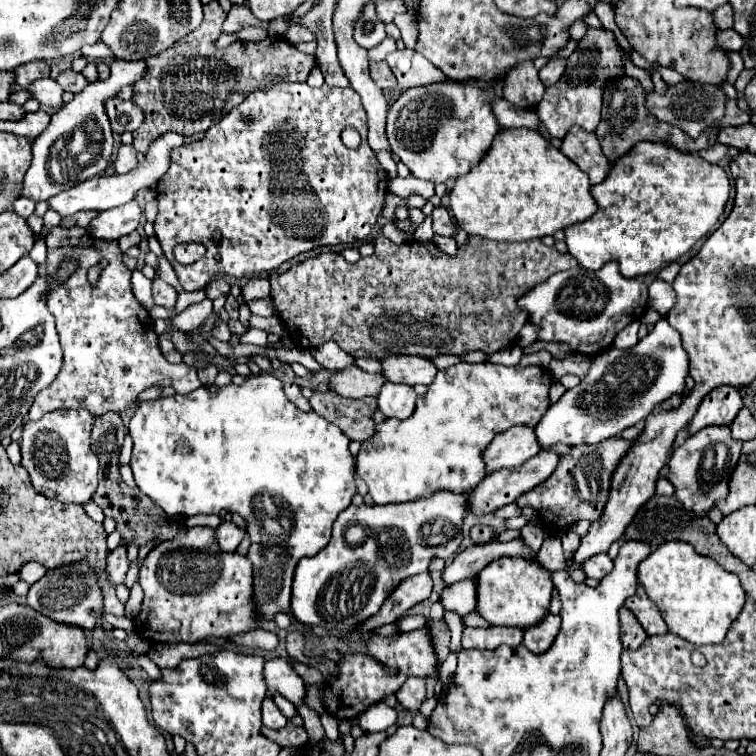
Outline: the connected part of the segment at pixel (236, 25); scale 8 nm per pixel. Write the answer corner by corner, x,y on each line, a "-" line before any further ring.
232,5
232,9
228,11
228,17
224,21
224,33
234,33
246,25
260,25
260,27
268,27
268,23
258,21
256,17
252,17
252,11
246,5

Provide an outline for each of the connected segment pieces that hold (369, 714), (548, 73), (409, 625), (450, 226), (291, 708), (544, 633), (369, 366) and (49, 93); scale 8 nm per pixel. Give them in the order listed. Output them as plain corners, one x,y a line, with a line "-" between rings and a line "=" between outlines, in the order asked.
380,701
378,705
368,707
362,715
360,715
360,727
368,733
374,731
386,731
390,725
394,725
398,719
398,713
394,707
388,707
384,701
=
560,57
550,59
550,61
544,65
544,69
540,71
540,79
542,79
542,83
548,85
548,87
554,85
554,83
562,77
564,69
566,69
566,59
560,59
=
408,615
408,617
400,619
400,621
396,621
396,625
398,625
400,631
416,631
416,629
425,626
425,617
421,615
=
444,205
434,207
432,211
432,221
434,221
434,233
444,235
444,237
454,237
458,231
458,225
454,223
452,215
448,213
448,209
=
274,695
274,703
276,703
276,707
282,711
282,715
288,717
288,719
292,719
292,717
298,715
296,705
292,705
288,699
282,699
282,695
=
548,613
540,623
524,629
524,641
522,643
532,653
544,653
552,645
558,629
560,629
560,617
=
362,357
362,359
356,359
356,365
368,373
380,373
380,359
=
42,79
42,81
32,81
32,85
24,87
34,99
40,101
40,105
46,107
58,107
62,105
62,87
54,79

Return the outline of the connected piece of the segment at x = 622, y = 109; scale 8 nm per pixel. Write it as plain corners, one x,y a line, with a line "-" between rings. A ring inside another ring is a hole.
616,77
612,81
608,81
606,89
604,89
604,103
602,103
602,121
596,129
596,137
602,145
604,155
608,157
610,163
614,163
618,157
622,157
624,153
628,153
632,149
632,145
636,145
638,141
666,141
676,145
680,151
700,151
708,147
708,133
700,135
696,141
692,141
690,137
686,137
678,127
668,125
668,123
660,123
658,127
658,119
654,119
648,109
644,107
644,87
640,85
638,79
634,77

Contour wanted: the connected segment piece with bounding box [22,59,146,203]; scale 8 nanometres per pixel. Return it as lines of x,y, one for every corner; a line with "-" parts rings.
116,59
110,69
110,79
86,85
80,93
74,95
70,103
62,105
52,115
50,125
32,141
32,165
24,175
22,197
28,197
36,203
46,201
52,195
58,195
60,191
106,171
110,165
114,139
108,115
104,111
104,101
114,97
122,85
132,85
138,81
146,71
146,63

